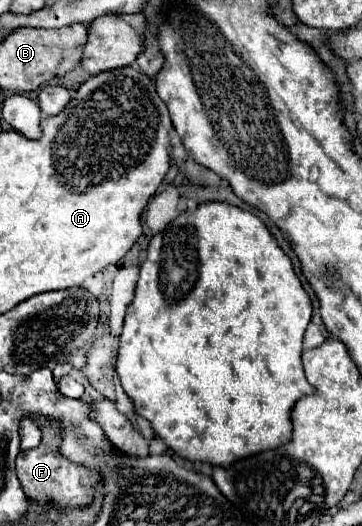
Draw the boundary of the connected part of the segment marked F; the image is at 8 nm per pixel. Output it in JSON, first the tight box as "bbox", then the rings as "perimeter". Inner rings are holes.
{"bbox":[16,421,98,505],"perimeter":[[[56,421],[42,425],[42,443],[36,449],[22,451],[16,457],[16,473],[22,483],[22,489],[28,497],[40,501],[40,503],[60,503],[64,505],[86,505],[92,501],[92,485],[98,481],[98,473],[90,473],[80,465],[74,465],[66,461],[58,447],[60,447],[60,425]]]}

